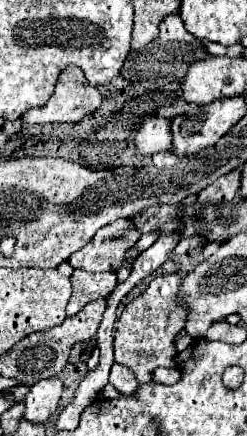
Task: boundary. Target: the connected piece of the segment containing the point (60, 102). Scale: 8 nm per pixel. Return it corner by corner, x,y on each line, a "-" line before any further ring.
66,67
60,73
54,95
44,107
22,115
24,123
76,123
100,107
102,93
92,87
78,67

